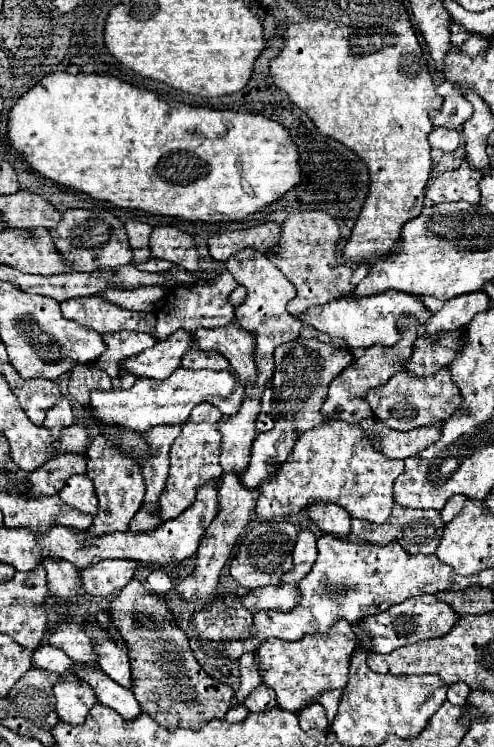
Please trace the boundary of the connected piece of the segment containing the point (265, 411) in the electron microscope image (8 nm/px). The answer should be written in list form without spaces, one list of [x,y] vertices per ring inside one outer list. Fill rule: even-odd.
[[[270,385],[266,387],[266,391],[264,391],[264,395],[262,395],[262,413],[260,413],[260,419],[256,421],[256,429],[258,429],[258,433],[264,433],[264,431],[270,431],[272,429],[272,417],[270,417],[270,395],[272,395],[272,391],[270,391]]]

